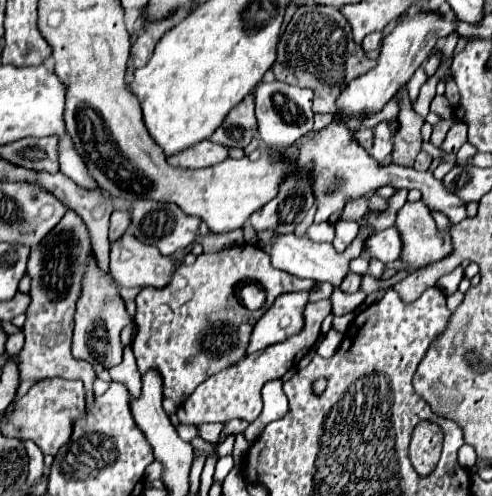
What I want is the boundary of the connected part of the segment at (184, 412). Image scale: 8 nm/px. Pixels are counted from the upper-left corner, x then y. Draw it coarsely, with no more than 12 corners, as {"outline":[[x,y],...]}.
{"outline":[[331,301],[305,305],[301,333],[245,355],[177,409],[185,425],[253,421],[261,389],[315,347]]}

